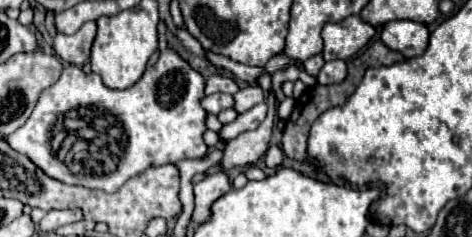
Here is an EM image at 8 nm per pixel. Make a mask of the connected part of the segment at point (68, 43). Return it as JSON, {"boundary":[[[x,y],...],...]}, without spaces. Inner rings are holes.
{"boundary":[[[85,22],[75,34],[61,34],[57,32],[53,48],[55,54],[67,62],[67,64],[75,64],[75,66],[83,66],[89,60],[89,52],[91,52],[91,44],[93,44],[93,36],[95,36],[95,22]]]}

